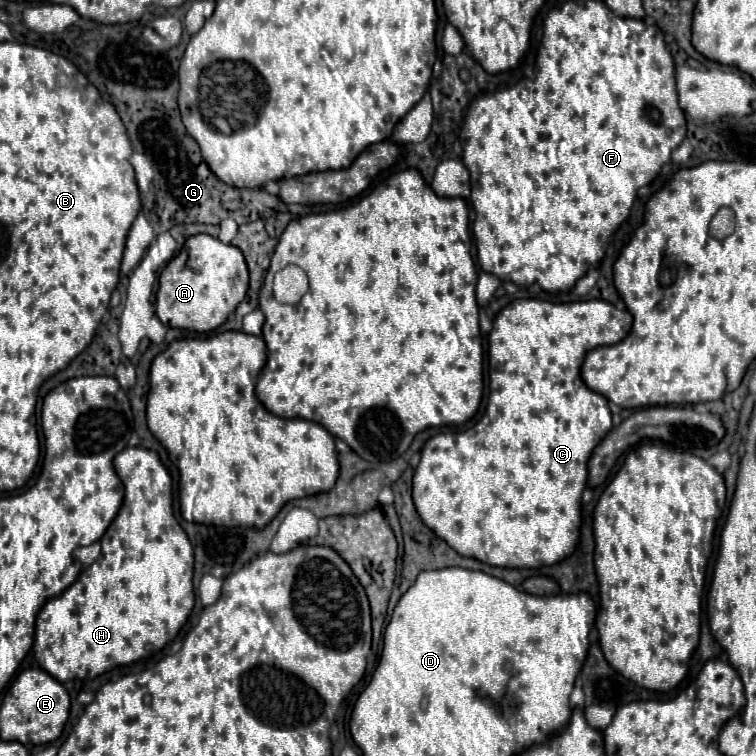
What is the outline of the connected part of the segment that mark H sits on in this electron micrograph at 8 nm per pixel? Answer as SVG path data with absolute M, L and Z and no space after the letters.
M140 446L124 448L114 458L114 468L124 484L124 504L100 540L100 556L82 570L70 588L48 600L36 618L36 662L62 684L74 678L94 680L116 666L128 666L150 658L178 636L194 608L194 552L186 532L172 514L172 478L168 470L162 466L156 452Z

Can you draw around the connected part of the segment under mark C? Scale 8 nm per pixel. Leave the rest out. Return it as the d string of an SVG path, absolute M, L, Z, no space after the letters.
M516 300L496 316L494 328L488 336L490 400L484 416L464 432L446 432L446 434L432 436L424 444L420 464L414 472L412 498L414 498L416 510L424 520L424 524L432 528L438 538L446 540L446 544L450 544L450 548L454 548L462 556L470 556L490 566L502 566L502 568L534 568L538 564L550 566L572 554L574 544L580 538L580 524L582 524L580 504L582 504L582 492L588 480L588 458L592 456L592 450L598 446L598 442L612 430L612 414L608 408L608 400L602 394L586 388L584 380L580 378L580 366L590 350L598 346L618 344L620 340L624 340L632 328L632 322L634 318L630 312L622 312L604 300L586 300L586 302L572 302L572 304L552 304L544 300Z

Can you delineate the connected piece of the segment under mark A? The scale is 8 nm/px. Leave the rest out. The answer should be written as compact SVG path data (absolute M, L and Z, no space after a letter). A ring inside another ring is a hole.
M196 234L186 240L184 250L168 262L158 278L156 292L156 316L164 326L212 332L222 326L248 292L248 268L242 252L232 244L222 244L208 234ZM192 258L192 268L188 266Z

